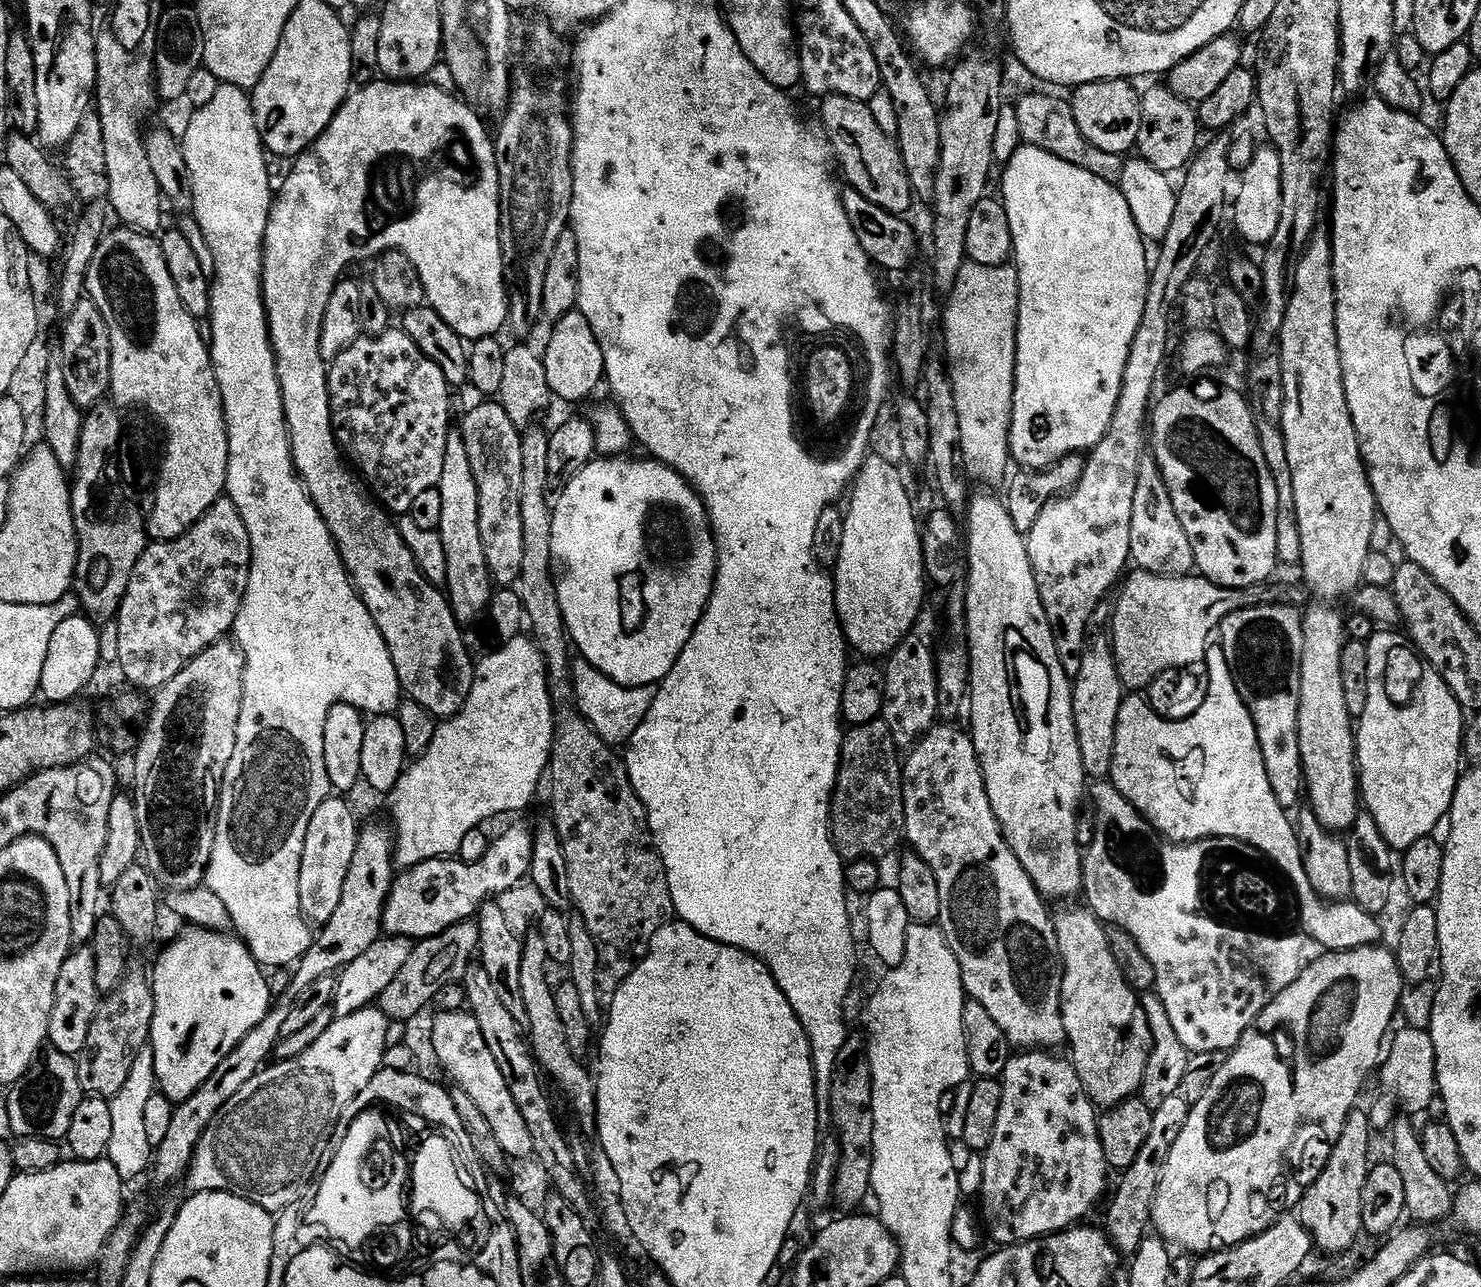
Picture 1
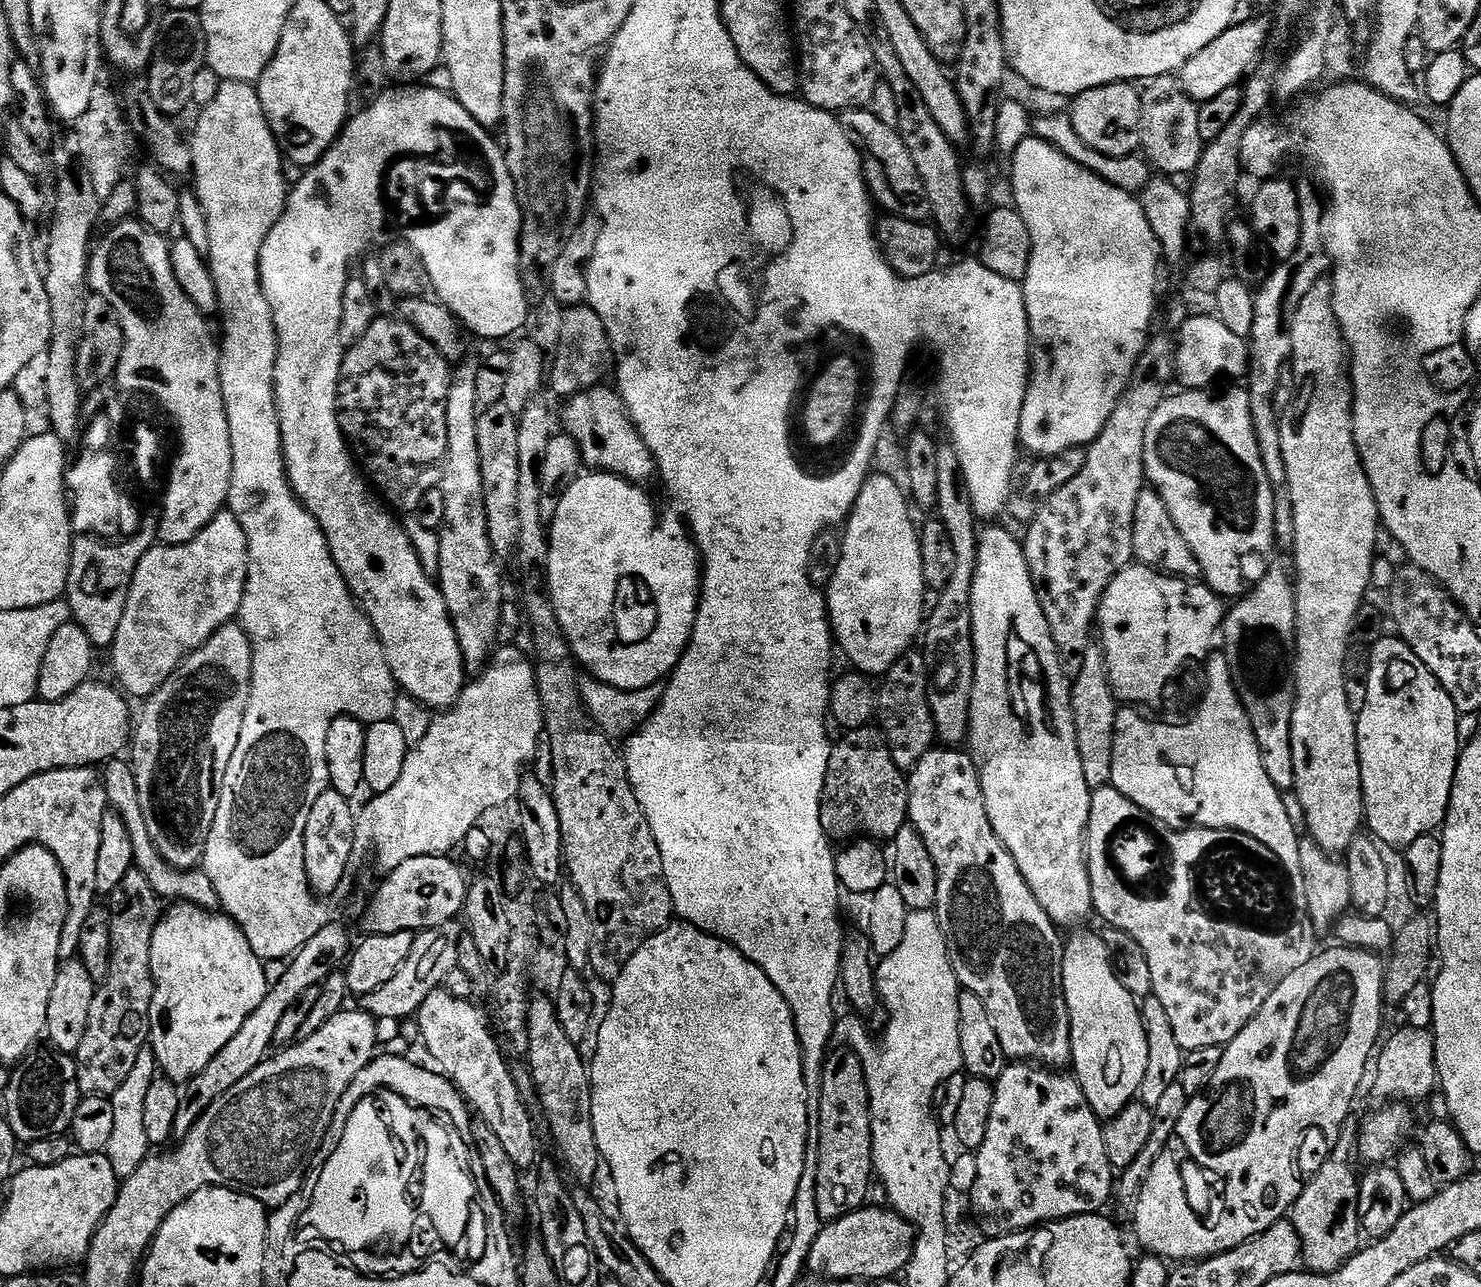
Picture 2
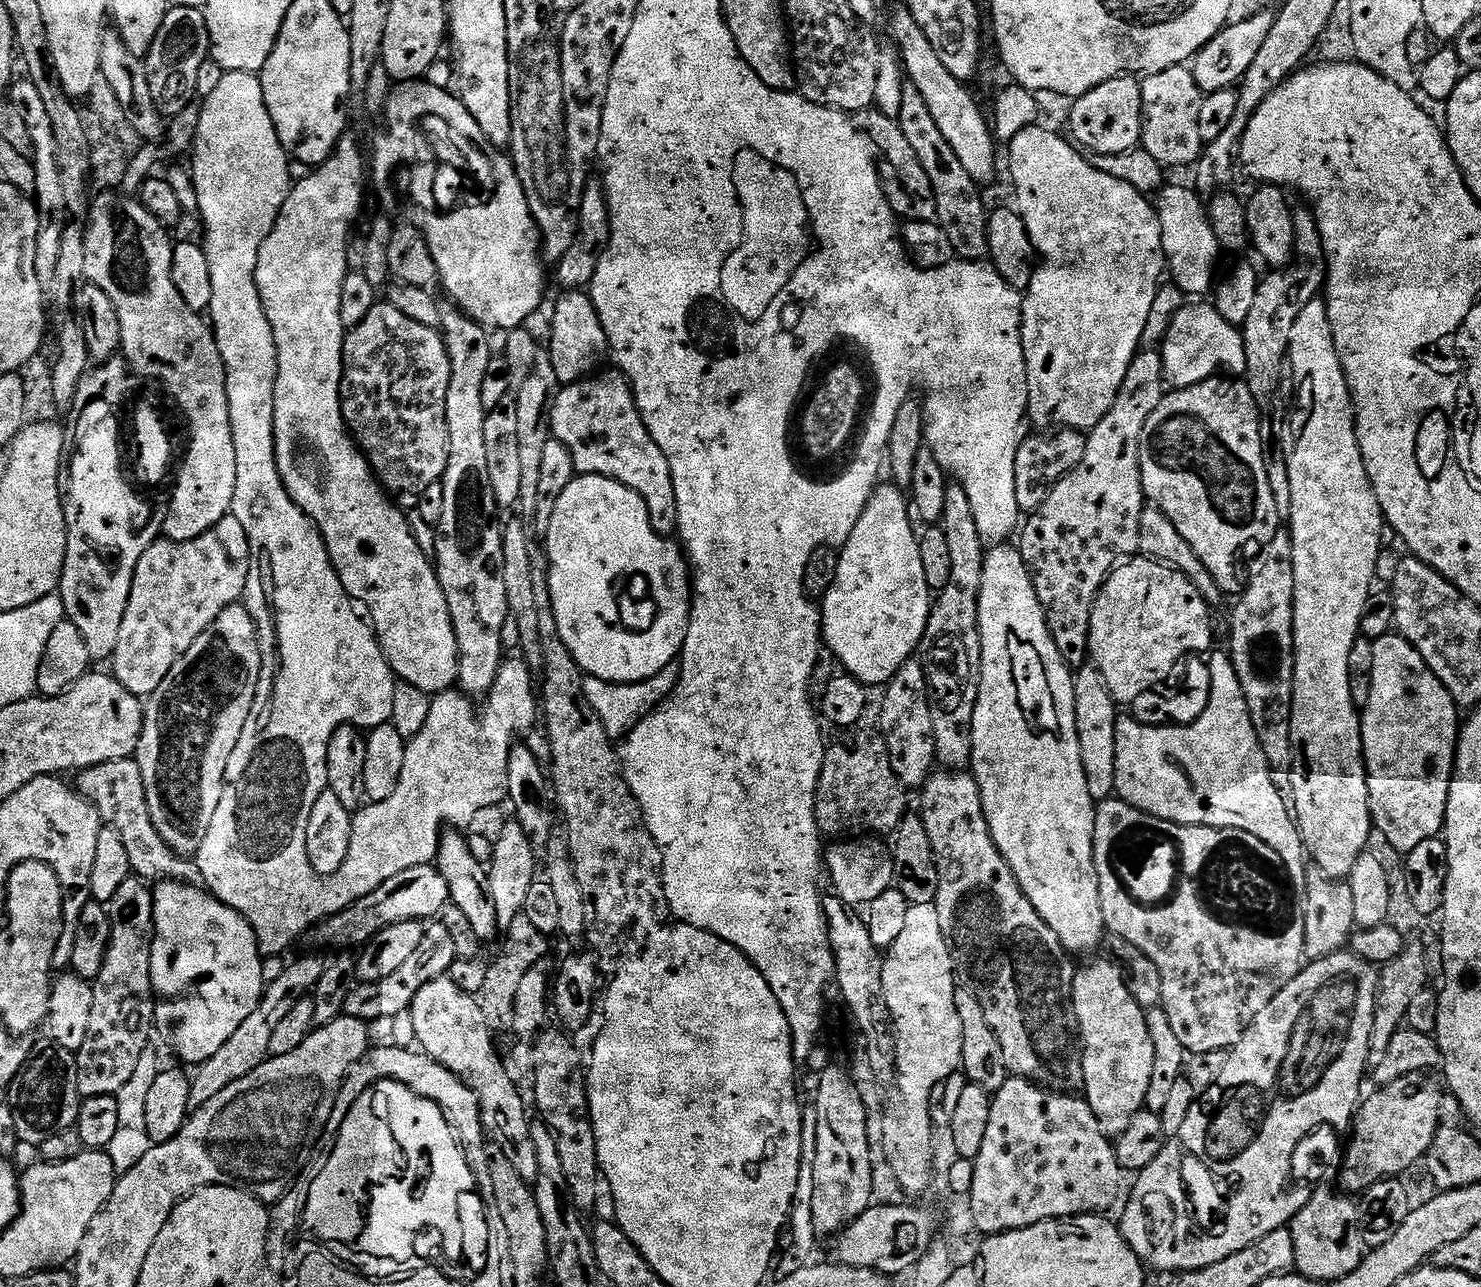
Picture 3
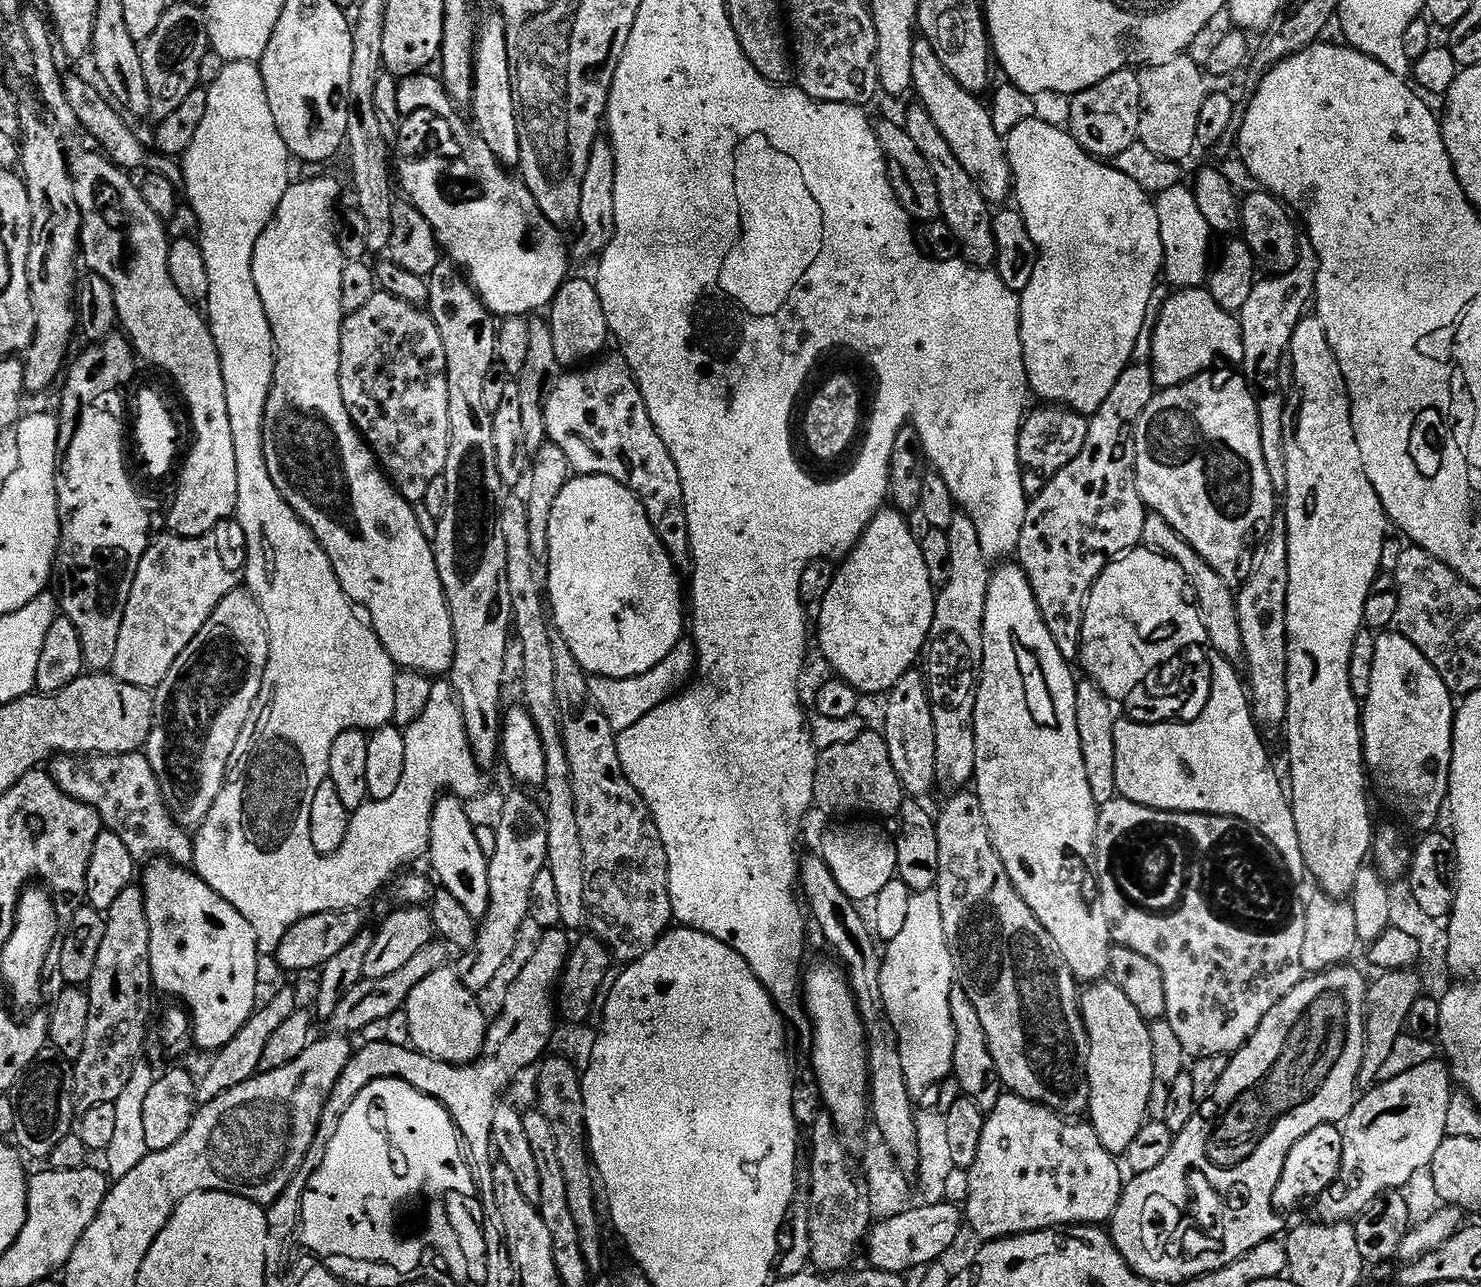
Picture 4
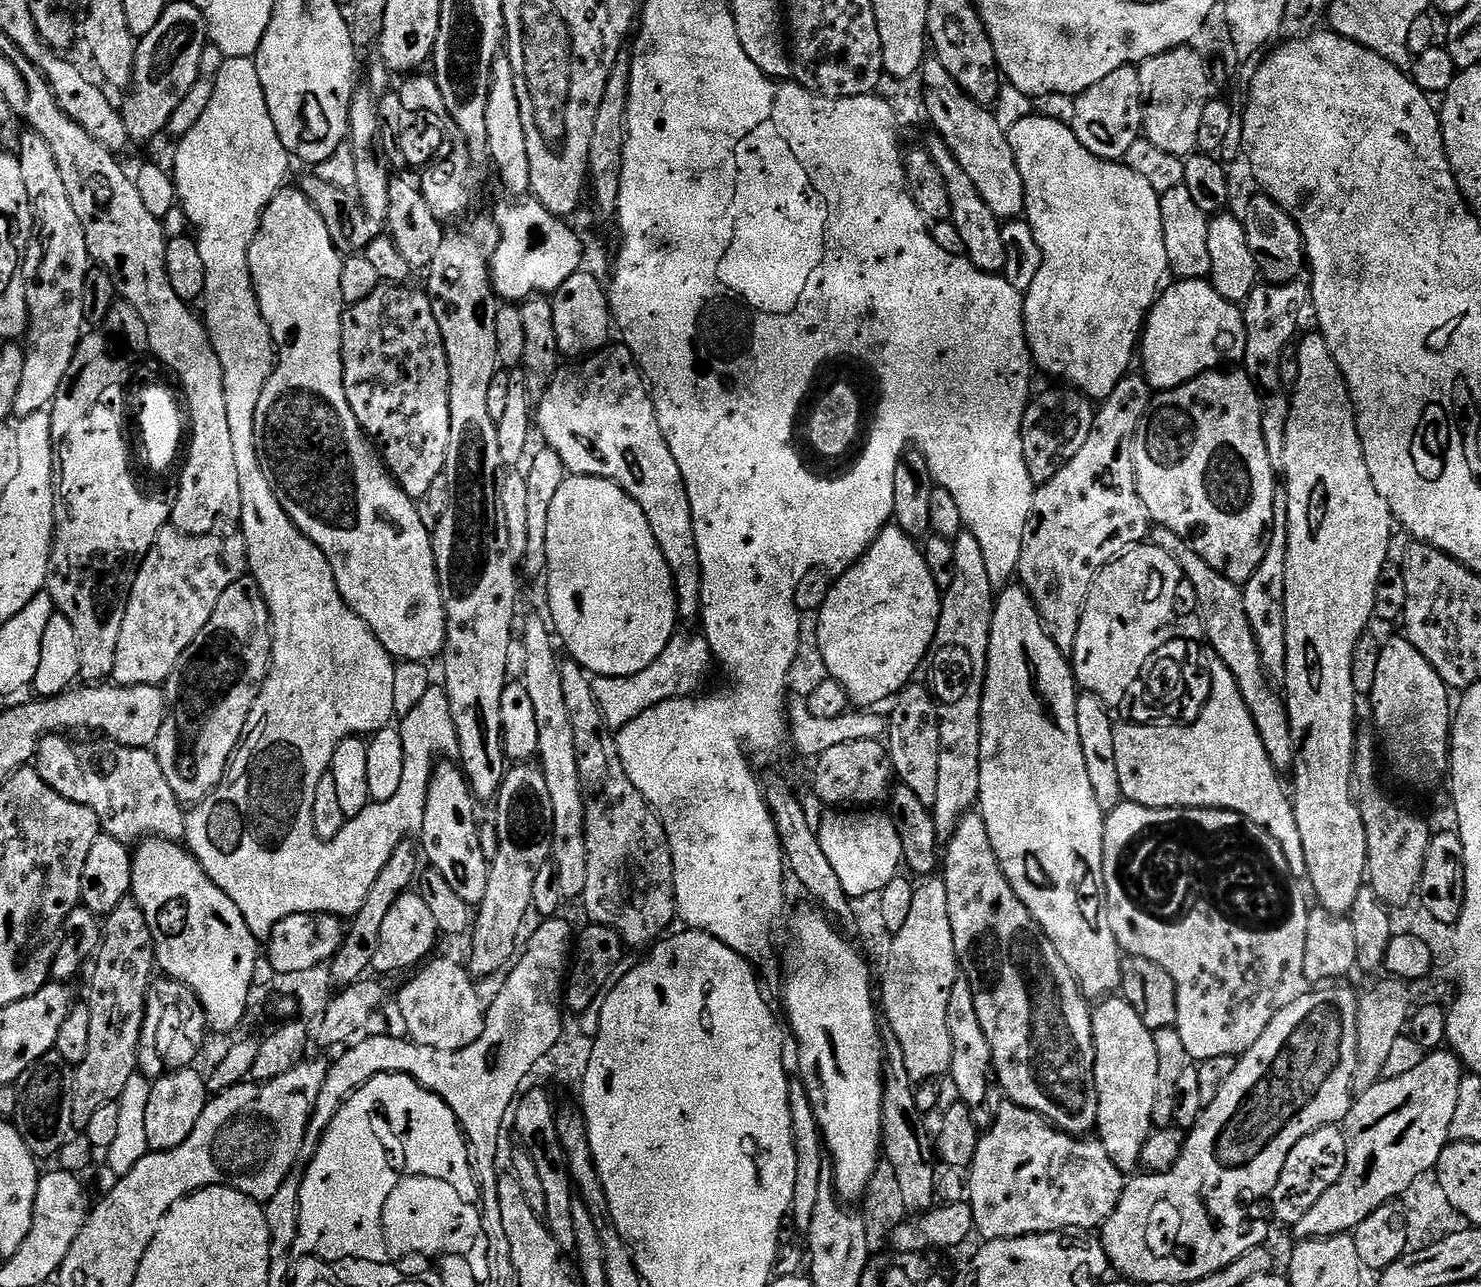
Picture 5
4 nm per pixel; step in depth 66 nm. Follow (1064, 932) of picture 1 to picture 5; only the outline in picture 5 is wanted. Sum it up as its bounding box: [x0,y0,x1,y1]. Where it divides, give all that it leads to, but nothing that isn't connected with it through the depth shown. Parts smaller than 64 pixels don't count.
[1092,998,1158,1174]

